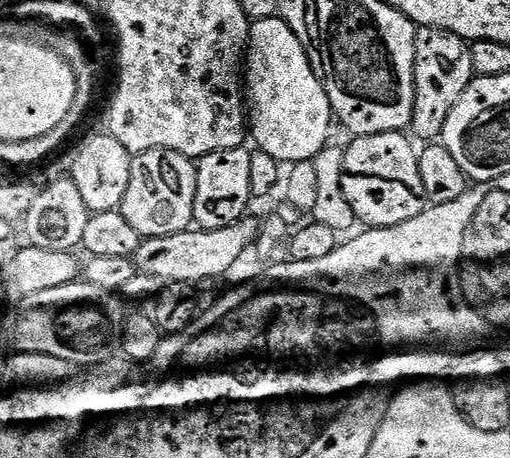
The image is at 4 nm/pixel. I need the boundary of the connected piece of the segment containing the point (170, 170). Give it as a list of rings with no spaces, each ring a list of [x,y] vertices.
[[[156,147],[132,156],[133,182],[121,202],[120,213],[142,237],[164,237],[190,230],[197,188],[197,168],[186,155]]]

